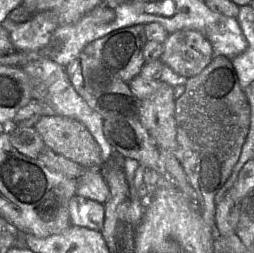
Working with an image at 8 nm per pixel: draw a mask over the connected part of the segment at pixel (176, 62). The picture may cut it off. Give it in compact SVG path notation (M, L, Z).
M197 30L170 33L163 46L162 62L186 78L199 74L214 58L210 41Z

